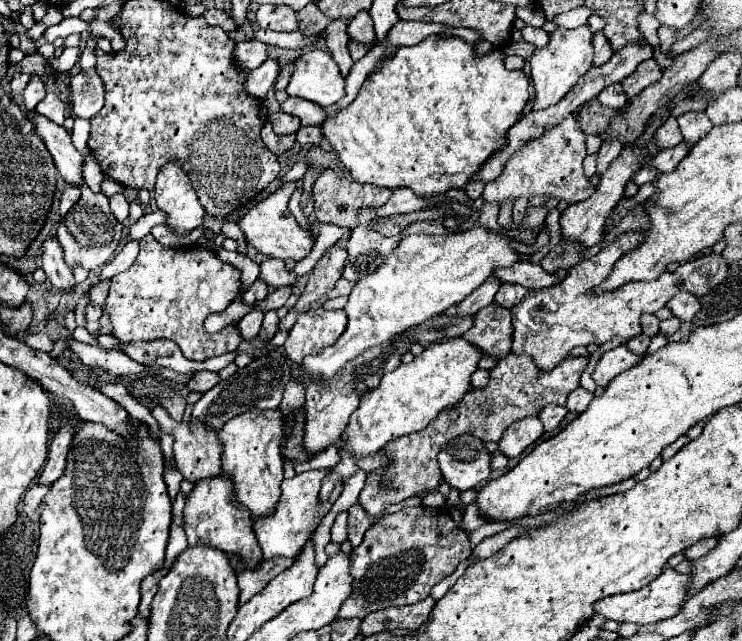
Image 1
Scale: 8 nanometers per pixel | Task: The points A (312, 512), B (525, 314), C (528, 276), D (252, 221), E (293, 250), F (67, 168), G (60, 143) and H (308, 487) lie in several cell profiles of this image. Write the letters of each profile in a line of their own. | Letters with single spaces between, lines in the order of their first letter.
A H
B
C
D E
F G

